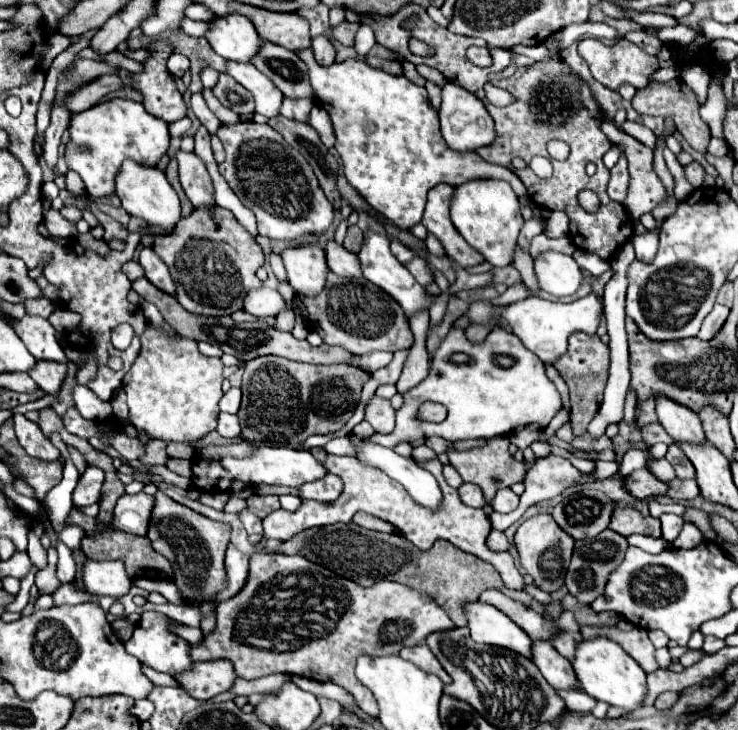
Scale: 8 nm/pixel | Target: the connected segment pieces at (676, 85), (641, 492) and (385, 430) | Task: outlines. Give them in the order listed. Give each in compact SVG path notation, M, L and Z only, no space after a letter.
M673 78L669 82L651 82L647 88L637 90L635 98L631 100L633 108L639 114L651 114L651 116L671 116L677 124L677 130L683 134L683 138L689 142L689 146L701 154L707 152L711 134L709 134L709 126L701 120L699 116L699 100L697 94L681 80L681 78Z
M647 468L643 470L635 470L631 476L627 476L625 482L627 490L637 496L637 498L649 498L649 496L659 496L665 494L669 490L669 486L661 480L657 480Z
M373 396L371 404L367 406L365 420L381 434L389 434L395 430L395 408L389 400Z

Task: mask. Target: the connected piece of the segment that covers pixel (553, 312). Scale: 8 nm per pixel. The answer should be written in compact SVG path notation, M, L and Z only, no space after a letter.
M591 292L589 296L569 302L569 304L551 302L551 300L543 300L537 296L529 296L525 300L519 300L519 302L507 304L507 306L493 306L487 300L477 300L477 302L469 304L463 318L467 318L471 324L483 324L483 326L487 326L495 318L505 322L511 328L511 332L523 342L523 346L527 350L537 354L545 364L553 366L565 354L569 334L585 332L589 336L593 336L597 332L603 309L602 301Z

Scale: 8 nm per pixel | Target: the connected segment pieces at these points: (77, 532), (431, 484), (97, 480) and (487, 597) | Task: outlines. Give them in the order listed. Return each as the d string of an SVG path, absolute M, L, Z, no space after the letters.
M69 524L69 526L65 526L61 531L61 541L68 546L70 550L80 549L81 546L81 538L85 536L84 531L77 526L73 526L73 524Z
M353 436L353 440L355 444L361 446L359 452L355 454L359 460L375 468L381 468L387 476L397 480L417 504L431 510L441 508L443 492L435 476L429 470L421 468L411 456L399 456L391 448L383 448L375 444L361 444L361 438L357 436Z
M89 466L85 470L85 474L81 474L81 478L73 490L73 504L77 504L77 506L95 504L99 500L101 484L103 484L103 472L95 466Z
M485 590L481 596L479 596L479 602L483 604L491 604L495 608L499 608L503 614L507 614L519 628L523 628L529 638L533 642L541 642L541 640L553 640L559 632L555 628L555 624L551 624L545 616L541 616L539 612L527 608L525 604L517 602L517 600L511 600L507 598L503 592L499 590Z

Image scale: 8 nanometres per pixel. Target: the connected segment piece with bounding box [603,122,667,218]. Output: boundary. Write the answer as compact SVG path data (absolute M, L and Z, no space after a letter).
M603 122L603 132L607 132L607 138L613 144L621 144L625 148L631 184L623 206L627 204L631 218L639 218L663 204L667 200L667 190L653 172L653 150L645 144L639 144L633 136L621 134L613 122Z

